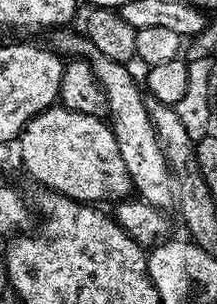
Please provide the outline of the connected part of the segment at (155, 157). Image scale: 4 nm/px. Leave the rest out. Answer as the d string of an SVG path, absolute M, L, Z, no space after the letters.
M58 29L51 35L54 36L48 40L49 46L59 55L85 59L92 65L92 73L96 73L96 81L100 81L106 94L108 126L114 131L120 157L124 157L124 169L128 169L130 182L137 198L159 209L173 208L174 182L170 180L170 170L146 108L143 88L139 80L138 83L134 80L133 73L129 71L131 68L125 63L117 63L111 61L109 57L104 57L104 53L96 49L96 45L86 40L85 34L78 32L77 35L74 29Z

